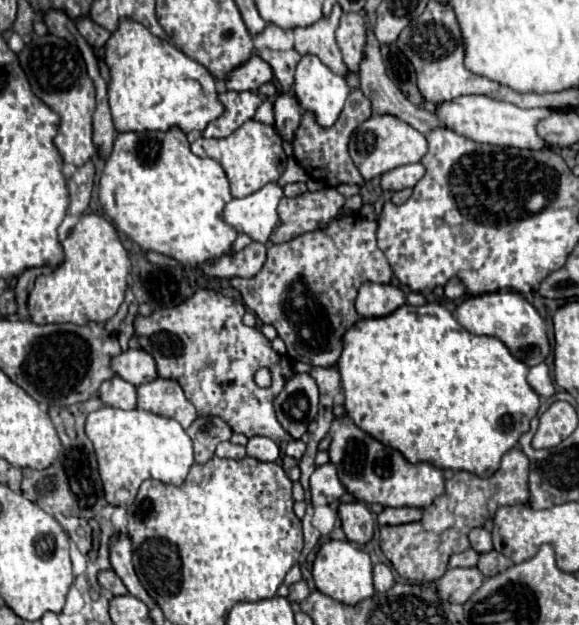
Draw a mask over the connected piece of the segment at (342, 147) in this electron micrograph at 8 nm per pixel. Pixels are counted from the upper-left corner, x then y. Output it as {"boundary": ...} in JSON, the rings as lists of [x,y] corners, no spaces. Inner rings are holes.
{"boundary":[[[352,88],[344,110],[340,112],[338,120],[334,122],[334,126],[324,128],[318,124],[314,112],[304,112],[300,126],[294,132],[294,158],[298,162],[298,166],[312,178],[322,182],[324,186],[338,186],[338,184],[364,184],[364,178],[360,176],[360,172],[356,170],[350,154],[348,154],[348,142],[350,142],[350,134],[352,130],[364,122],[366,118],[372,116],[372,102],[362,94],[360,88]]]}

